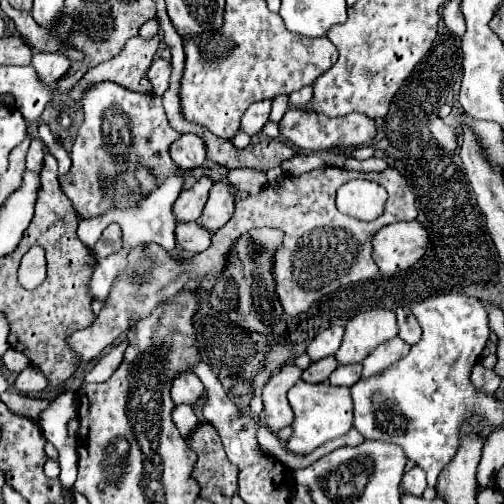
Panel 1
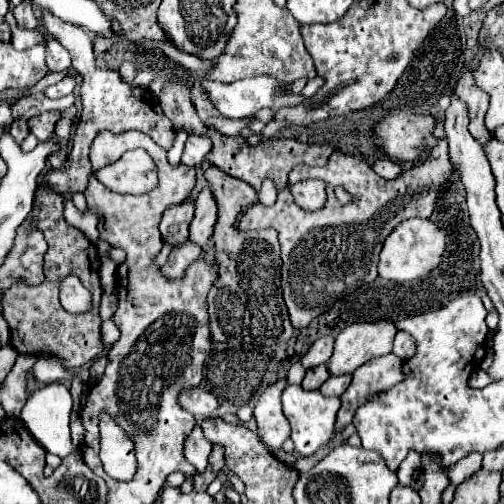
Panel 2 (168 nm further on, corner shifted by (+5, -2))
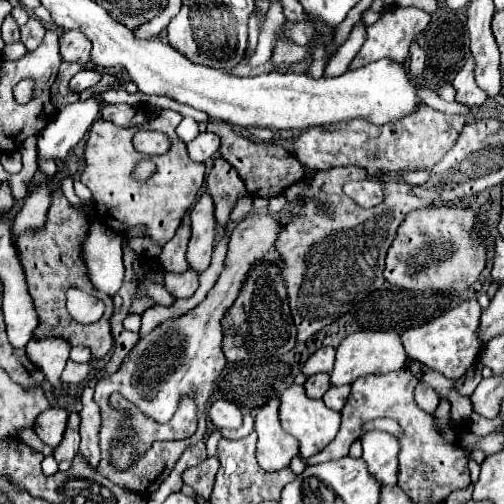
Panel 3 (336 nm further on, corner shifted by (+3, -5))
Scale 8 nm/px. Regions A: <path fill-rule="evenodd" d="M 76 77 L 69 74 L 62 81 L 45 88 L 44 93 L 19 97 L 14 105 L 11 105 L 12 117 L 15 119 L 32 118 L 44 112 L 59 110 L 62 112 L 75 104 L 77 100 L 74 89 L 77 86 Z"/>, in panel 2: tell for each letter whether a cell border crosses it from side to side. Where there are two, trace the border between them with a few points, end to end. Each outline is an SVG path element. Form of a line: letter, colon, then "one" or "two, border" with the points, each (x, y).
A: two, border (44, 92), (51, 98), (59, 98), (73, 93)

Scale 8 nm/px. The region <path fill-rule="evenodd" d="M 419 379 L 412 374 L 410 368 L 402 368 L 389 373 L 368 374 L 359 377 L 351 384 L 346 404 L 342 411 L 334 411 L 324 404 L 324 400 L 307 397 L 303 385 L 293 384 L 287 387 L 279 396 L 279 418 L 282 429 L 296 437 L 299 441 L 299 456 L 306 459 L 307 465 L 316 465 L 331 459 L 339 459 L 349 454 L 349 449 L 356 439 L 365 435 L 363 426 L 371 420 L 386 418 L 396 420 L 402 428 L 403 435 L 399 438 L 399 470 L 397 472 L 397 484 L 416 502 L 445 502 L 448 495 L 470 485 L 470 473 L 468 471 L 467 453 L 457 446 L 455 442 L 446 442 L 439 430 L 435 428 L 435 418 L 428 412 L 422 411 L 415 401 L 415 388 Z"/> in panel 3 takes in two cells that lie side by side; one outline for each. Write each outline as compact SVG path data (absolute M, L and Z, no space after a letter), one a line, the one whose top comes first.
M402 368L389 373L368 374L368 376L359 377L351 384L351 390L348 394L346 404L341 411L341 426L335 439L332 440L324 450L311 455L306 459L307 465L316 465L331 459L339 459L349 454L349 449L356 439L361 439L365 435L363 426L371 420L386 418L396 420L402 428L403 435L399 438L399 470L397 472L397 484L406 492L411 499L416 502L445 502L448 495L470 485L470 473L468 471L467 453L457 446L455 442L446 442L439 430L435 428L435 418L428 412L422 411L415 401L415 388L418 386L419 379L412 374L410 368Z
M293 384L279 396L279 418L282 429L299 441L299 456L304 459L324 450L335 439L341 426L341 412L329 409L324 400L307 397L303 385Z

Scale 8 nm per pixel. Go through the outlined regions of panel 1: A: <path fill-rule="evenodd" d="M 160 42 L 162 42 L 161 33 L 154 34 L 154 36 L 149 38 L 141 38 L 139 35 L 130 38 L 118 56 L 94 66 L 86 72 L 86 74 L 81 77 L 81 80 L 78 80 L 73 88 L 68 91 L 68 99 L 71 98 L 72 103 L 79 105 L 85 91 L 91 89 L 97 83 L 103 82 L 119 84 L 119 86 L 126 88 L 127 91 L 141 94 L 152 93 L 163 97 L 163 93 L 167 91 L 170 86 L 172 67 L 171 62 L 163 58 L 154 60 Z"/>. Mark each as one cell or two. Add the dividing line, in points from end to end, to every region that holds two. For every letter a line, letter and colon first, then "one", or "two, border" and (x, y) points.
A: two, border (154, 60), (146, 72), (152, 92)

